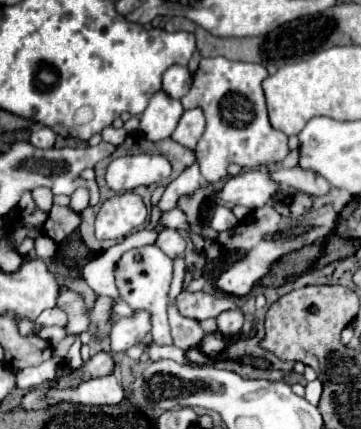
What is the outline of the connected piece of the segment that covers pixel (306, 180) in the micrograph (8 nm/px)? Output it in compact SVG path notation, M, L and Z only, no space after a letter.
M296 166L292 170L280 168L274 174L278 180L276 182L279 183L279 192L276 196L289 189L302 190L310 196L326 196L330 192L330 184L324 178L320 178L320 174L310 172L310 170L302 170L300 166Z

